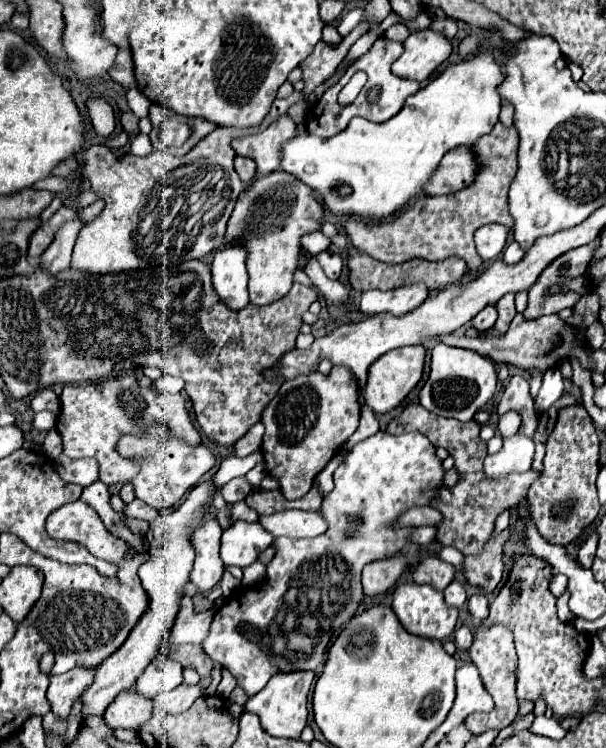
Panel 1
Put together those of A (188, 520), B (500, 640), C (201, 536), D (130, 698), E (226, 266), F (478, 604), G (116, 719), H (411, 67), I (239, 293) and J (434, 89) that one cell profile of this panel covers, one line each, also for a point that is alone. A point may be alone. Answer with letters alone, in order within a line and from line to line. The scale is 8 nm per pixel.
A
B
C
D G
E I
F
H
J

